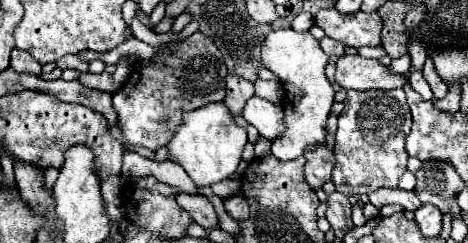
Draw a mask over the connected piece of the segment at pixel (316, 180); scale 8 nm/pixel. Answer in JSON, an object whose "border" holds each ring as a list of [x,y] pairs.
{"border":[[[321,145],[317,151],[311,151],[309,155],[305,155],[307,165],[305,165],[305,179],[309,183],[311,189],[321,189],[321,185],[325,181],[331,179],[331,169],[335,165],[335,155]]]}

